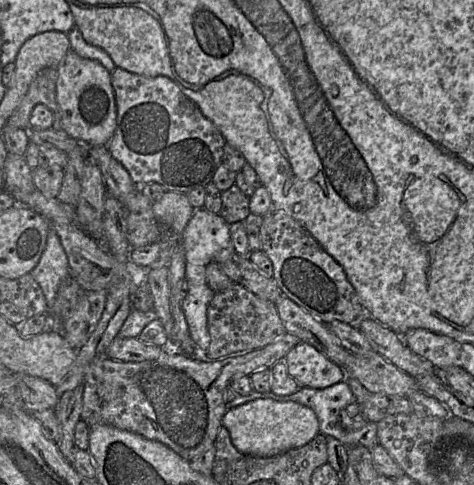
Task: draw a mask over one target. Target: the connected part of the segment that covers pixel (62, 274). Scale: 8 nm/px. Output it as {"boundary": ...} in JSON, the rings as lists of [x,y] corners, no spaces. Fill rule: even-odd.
{"boundary":[[[50,229],[45,249],[30,273],[41,287],[50,309],[62,281],[70,275],[67,255],[55,231]]]}

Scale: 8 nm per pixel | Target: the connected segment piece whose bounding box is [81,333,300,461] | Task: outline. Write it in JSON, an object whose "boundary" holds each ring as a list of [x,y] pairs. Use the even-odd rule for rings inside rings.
{"boundary":[[[286,333],[263,348],[218,360],[192,358],[170,347],[155,360],[131,362],[113,360],[107,356],[94,359],[85,374],[81,420],[90,427],[97,424],[111,425],[161,442],[183,459],[191,461],[216,440],[222,427],[222,418],[227,411],[223,393],[232,378],[235,375],[249,376],[262,368],[272,368],[278,361],[284,361],[287,353],[299,342],[296,336]]]}

